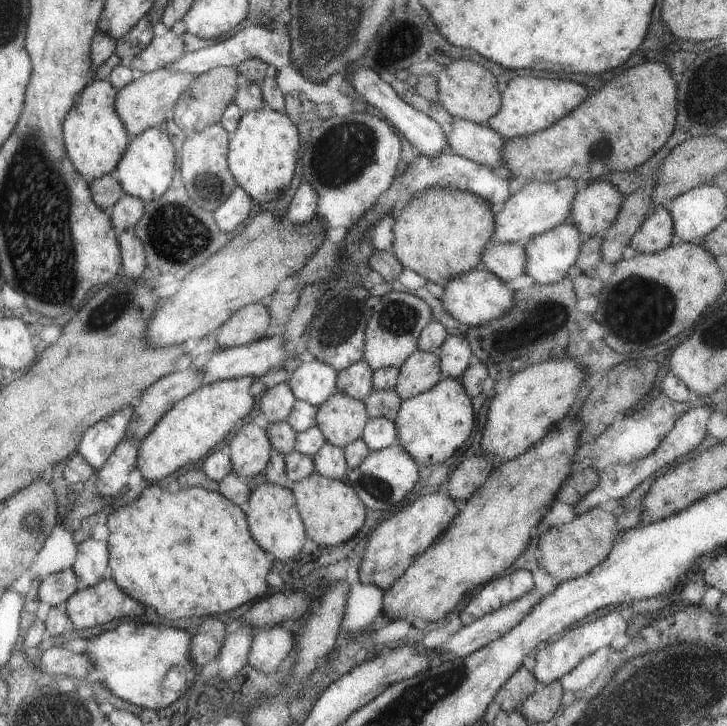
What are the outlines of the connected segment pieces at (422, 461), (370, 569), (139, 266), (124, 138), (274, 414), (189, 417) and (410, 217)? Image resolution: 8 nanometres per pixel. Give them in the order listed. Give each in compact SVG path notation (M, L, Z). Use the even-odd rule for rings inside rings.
M476 362L465 369L460 382L442 378L433 388L401 401L394 418L396 443L417 466L439 464L465 445L463 442L470 438L474 425L471 401L481 392L482 382L487 376L485 366Z
M441 490L419 496L397 510L393 516L382 520L360 546L360 563L357 567L359 584L371 584L379 590L389 588L407 570L413 558L439 538L456 512L455 501Z
M129 229L120 231L116 235L116 242L121 258L121 276L127 280L135 280L145 272L143 244Z
M94 79L78 92L73 106L63 118L62 135L67 156L73 168L88 180L110 174L130 139L115 114L115 95L116 90L111 84Z
M277 383L269 386L263 394L259 395L257 408L267 418L269 424L273 424L287 418L295 401L296 398L289 390L289 386L286 383Z
M247 376L201 385L170 406L137 446L134 469L141 474L143 482L156 483L181 466L193 464L207 456L207 452L227 436L235 422L251 410L255 397L249 389L254 379Z
M429 186L425 192L413 196L393 215L393 242L390 251L375 250L369 256L369 268L383 281L395 280L399 272L409 269L437 286L473 270L481 252L490 241L495 222L489 203L470 192L451 190L450 187Z

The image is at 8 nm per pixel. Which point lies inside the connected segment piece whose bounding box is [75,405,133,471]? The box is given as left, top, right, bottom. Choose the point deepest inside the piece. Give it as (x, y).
(98, 441)

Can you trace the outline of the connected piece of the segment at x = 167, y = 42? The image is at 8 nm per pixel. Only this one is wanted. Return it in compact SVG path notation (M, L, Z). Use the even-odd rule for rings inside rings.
M168 30L162 36L154 36L151 42L132 58L129 68L136 74L142 74L167 67L183 55L181 38Z

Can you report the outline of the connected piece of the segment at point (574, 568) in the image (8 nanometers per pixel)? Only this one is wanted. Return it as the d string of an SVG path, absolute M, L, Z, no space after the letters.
M595 507L579 516L574 516L559 528L550 528L547 532L543 532L536 546L539 568L543 568L557 581L568 581L587 574L613 548L615 536L618 535L615 520L616 517L611 512Z

